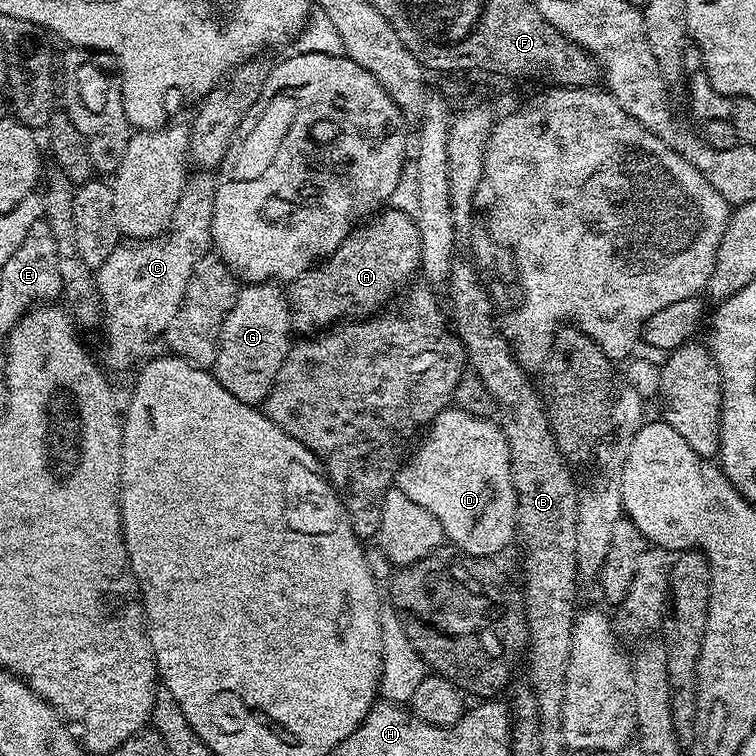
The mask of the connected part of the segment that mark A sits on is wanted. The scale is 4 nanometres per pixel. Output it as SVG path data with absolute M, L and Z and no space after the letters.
M393 207L373 215L367 222L353 228L352 233L342 242L342 246L338 246L338 250L325 256L315 268L311 268L309 272L303 272L298 279L287 285L286 295L288 307L292 310L293 329L300 334L316 334L331 328L333 324L347 322L353 318L377 315L385 307L383 304L403 284L410 283L412 275L421 271L421 254L422 238L413 217Z

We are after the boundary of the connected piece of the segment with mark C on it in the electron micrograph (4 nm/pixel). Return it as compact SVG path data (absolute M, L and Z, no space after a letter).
M197 171L184 187L182 198L178 198L176 217L163 236L121 243L95 269L98 294L102 294L104 307L103 363L109 369L112 367L116 372L124 372L131 364L139 365L149 355L147 352L151 350L152 343L163 337L170 322L174 322L174 314L178 314L180 303L184 301L186 286L194 274L194 266L198 266L198 258L205 256L213 247L216 182L217 177L211 171Z

